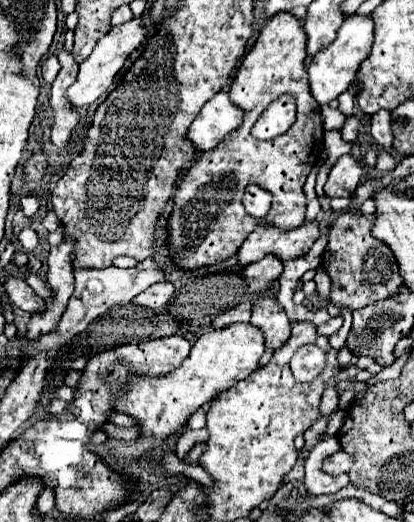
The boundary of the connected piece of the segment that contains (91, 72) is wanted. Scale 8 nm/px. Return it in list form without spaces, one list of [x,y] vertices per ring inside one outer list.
[[[135,17],[135,19],[131,19],[131,21],[123,23],[123,25],[111,27],[111,31],[109,31],[107,35],[103,35],[103,37],[97,41],[93,53],[81,63],[77,81],[67,89],[67,101],[69,101],[73,107],[79,109],[79,107],[91,105],[91,103],[95,103],[99,97],[103,97],[103,95],[109,91],[109,87],[111,87],[115,75],[117,75],[119,69],[123,67],[125,59],[127,59],[127,57],[141,45],[141,41],[145,39],[145,33],[147,33],[147,29],[145,29],[145,21],[143,21],[141,17]]]

